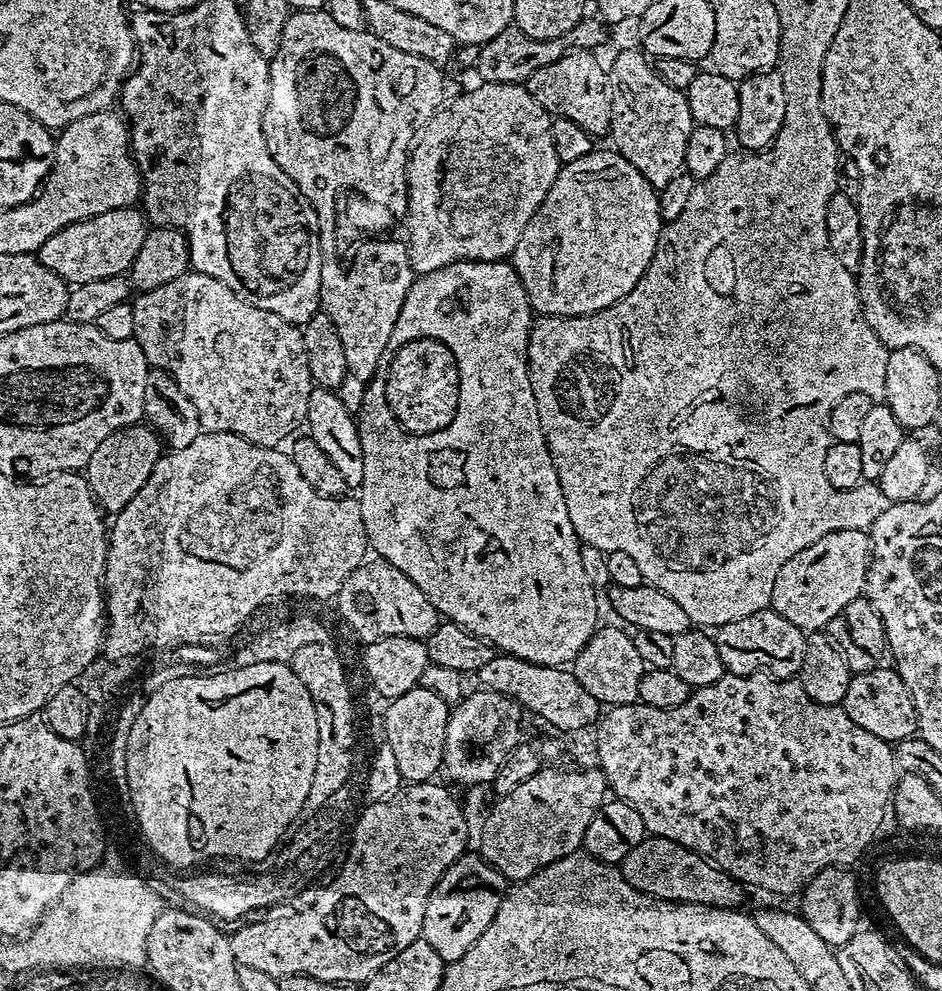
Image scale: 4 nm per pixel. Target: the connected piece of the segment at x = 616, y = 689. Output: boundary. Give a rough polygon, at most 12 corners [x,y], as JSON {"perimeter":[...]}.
{"perimeter":[[601,627],[574,661],[604,706],[637,703],[646,671],[623,627]]}

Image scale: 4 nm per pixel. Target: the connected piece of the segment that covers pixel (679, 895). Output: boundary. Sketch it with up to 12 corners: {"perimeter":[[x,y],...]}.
{"perimeter":[[646,838],[626,882],[657,900],[739,909],[745,889],[689,848]]}

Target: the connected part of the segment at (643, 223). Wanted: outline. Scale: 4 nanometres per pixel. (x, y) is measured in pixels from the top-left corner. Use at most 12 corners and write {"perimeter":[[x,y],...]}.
{"perimeter":[[619,152],[561,167],[510,263],[541,317],[625,300],[657,189]]}

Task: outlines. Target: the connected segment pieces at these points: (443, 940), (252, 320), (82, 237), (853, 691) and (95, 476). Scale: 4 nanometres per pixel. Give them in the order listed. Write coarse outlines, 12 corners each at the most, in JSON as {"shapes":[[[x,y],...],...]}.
{"shapes":[[[479,855],[448,867],[423,940],[446,962],[486,934],[506,895]],[[195,270],[131,301],[203,431],[283,445],[304,333]],[[141,209],[74,222],[38,259],[70,286],[127,273],[149,230]],[[895,667],[855,673],[842,707],[862,730],[917,735],[914,702]],[[139,423],[110,434],[86,469],[101,509],[142,490],[162,441]]]}

